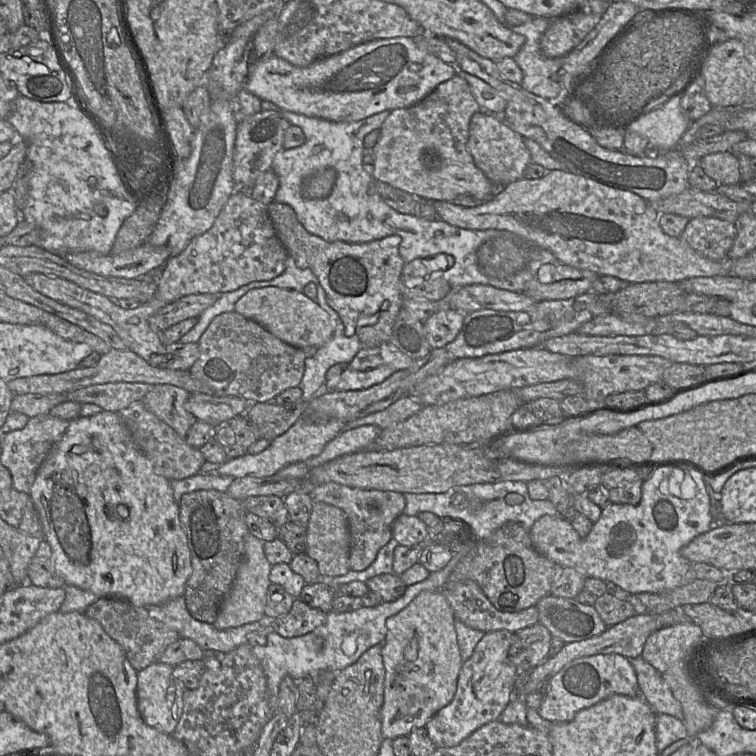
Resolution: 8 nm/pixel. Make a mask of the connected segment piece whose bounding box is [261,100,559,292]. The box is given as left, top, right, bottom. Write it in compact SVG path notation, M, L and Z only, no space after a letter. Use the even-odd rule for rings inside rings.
M262 100L261 110L273 110L283 116L290 125L302 129L305 141L301 146L285 149L282 148L274 157L271 170L279 178L279 188L275 201L288 204L295 211L298 220L304 228L327 242L343 241L349 243L366 243L380 240L387 236L398 235L401 237L399 246L400 255L405 263L417 258L432 258L438 254L448 254L454 258L452 267L445 271L445 280L454 288L481 284L497 289L513 292L522 292L527 282L536 277L541 265L559 262L548 250L539 248L532 243L505 230L469 230L453 226L440 218L425 220L415 215L403 214L388 206L378 194L369 193L373 177L363 164L365 151L364 138L367 134L380 129L390 111L383 111L357 122L331 122L328 120L308 117L279 108L274 103ZM333 167L337 171L337 180L331 194L324 199L309 199L303 195L303 181L306 177L319 169Z

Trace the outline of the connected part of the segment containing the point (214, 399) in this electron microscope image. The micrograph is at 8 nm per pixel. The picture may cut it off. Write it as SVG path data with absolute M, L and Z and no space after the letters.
M194 392L188 399L186 409L196 420L215 427L226 420L242 416L253 403L258 402L236 396L215 396Z

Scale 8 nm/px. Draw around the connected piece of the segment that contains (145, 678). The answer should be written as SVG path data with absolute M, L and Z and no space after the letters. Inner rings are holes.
M155 661L137 672L137 707L142 720L148 726L171 735L183 712L183 696L186 691L172 675L173 667Z

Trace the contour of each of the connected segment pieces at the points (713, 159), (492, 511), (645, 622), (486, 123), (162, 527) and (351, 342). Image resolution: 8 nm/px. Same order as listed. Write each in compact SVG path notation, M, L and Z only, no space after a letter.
M733 152L708 154L699 160L699 164L718 186L742 183L739 160Z
M498 481L456 486L445 493L405 493L406 506L403 514L417 516L422 512L431 512L439 518L450 517L467 523L477 539L488 538L494 531L507 522L517 522L526 530L544 515L560 515L549 499L530 498L527 483L522 481Z
M636 614L623 622L607 627L607 629L600 635L581 641L568 642L555 656L548 658L545 662L531 671L531 674L522 690L515 691L515 697L525 697L526 702L526 696L528 694L536 691L543 682L550 681L550 679L566 664L577 658L609 653L620 654L628 659L637 658L642 655L643 647L647 638L659 629L659 622L657 622L656 616Z
M481 109L471 117L467 148L475 165L489 180L505 185L522 178L525 168L531 163L531 155L523 139L503 120Z
M102 410L92 416L82 416L70 420L61 439L55 444L37 471L30 490L31 499L38 512L43 528L43 537L51 549L51 563L55 574L64 580L65 585L76 586L101 597L117 597L139 607L161 605L184 595L186 582L192 573L191 554L187 537L181 526L178 503L173 496L171 481L157 474L145 454L133 440L120 413Z
M320 283L317 288L317 303L329 315L335 327L334 335L326 344L319 347L312 357L305 360L305 370L299 388L302 390L302 400L310 402L324 388L326 373L330 367L338 363L350 363L362 349L362 344L356 335L347 337L344 333L342 320L336 320L326 310L324 294Z

